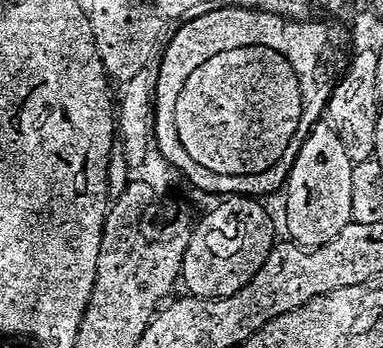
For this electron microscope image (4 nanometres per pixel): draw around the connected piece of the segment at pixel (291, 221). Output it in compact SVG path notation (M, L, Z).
M323 123L313 127L298 151L298 159L294 159L294 167L282 193L287 236L301 247L317 247L334 239L334 235L352 220L351 178L351 172L346 171L342 147L336 144L336 132Z

